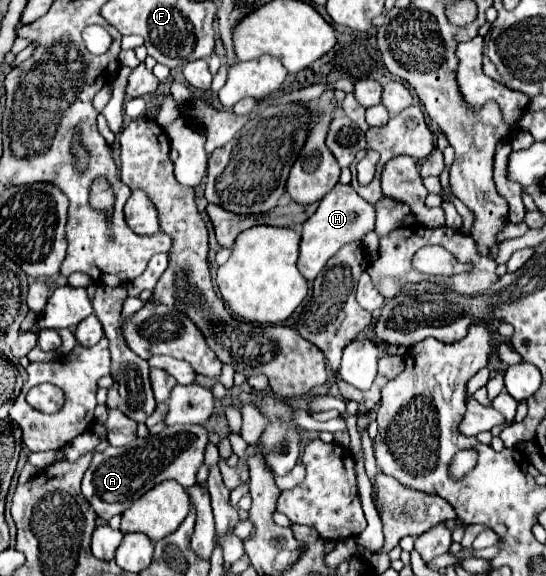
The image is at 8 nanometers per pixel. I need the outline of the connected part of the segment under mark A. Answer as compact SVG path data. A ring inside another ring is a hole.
M199 424L191 426L167 426L161 434L143 438L123 448L105 448L103 452L93 452L93 460L83 478L83 496L95 510L95 514L109 522L111 516L123 514L137 498L163 480L177 480L183 488L197 482L197 470L205 460L205 448L209 444L207 430Z

